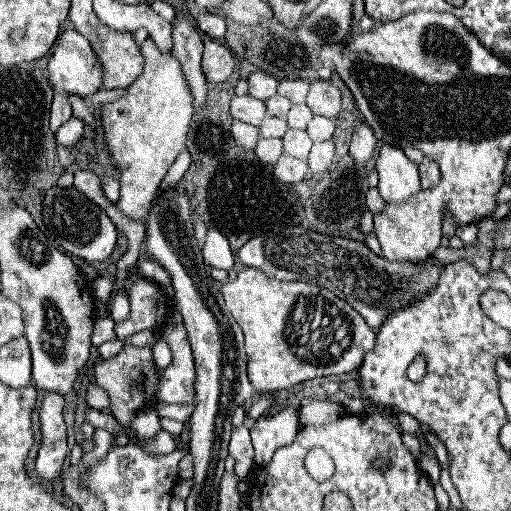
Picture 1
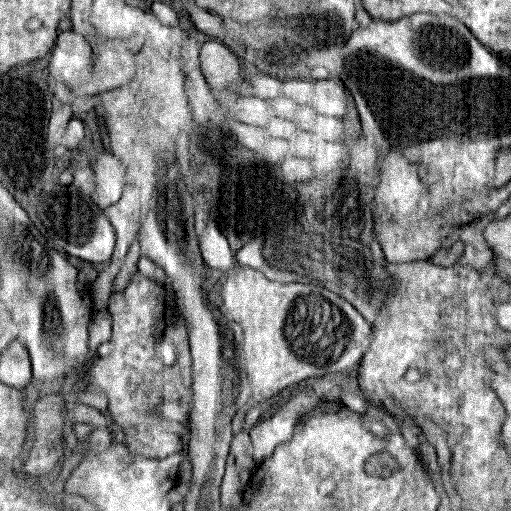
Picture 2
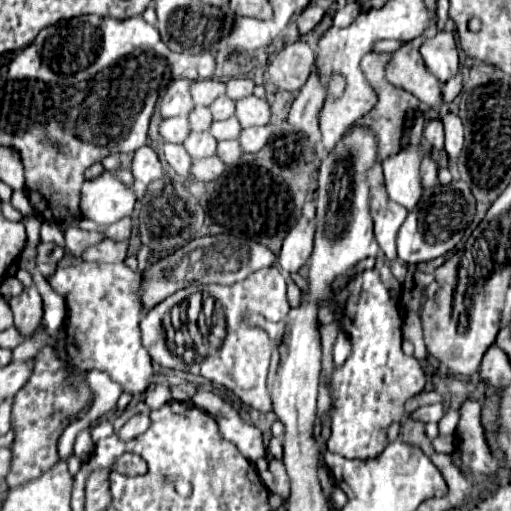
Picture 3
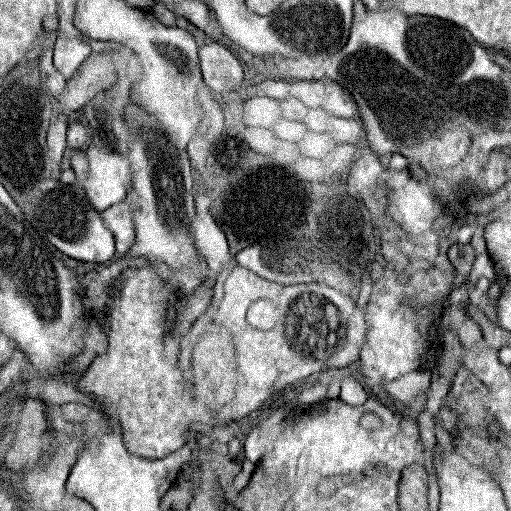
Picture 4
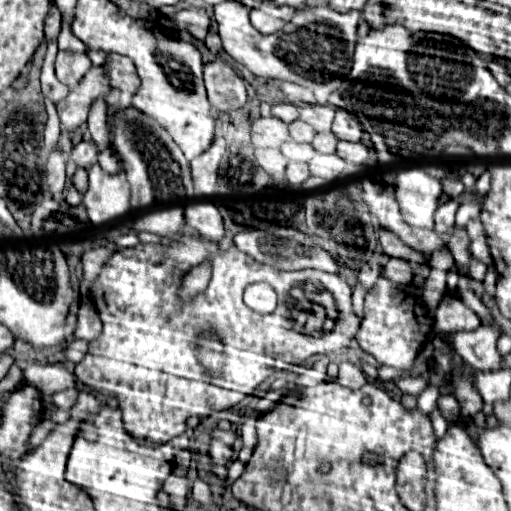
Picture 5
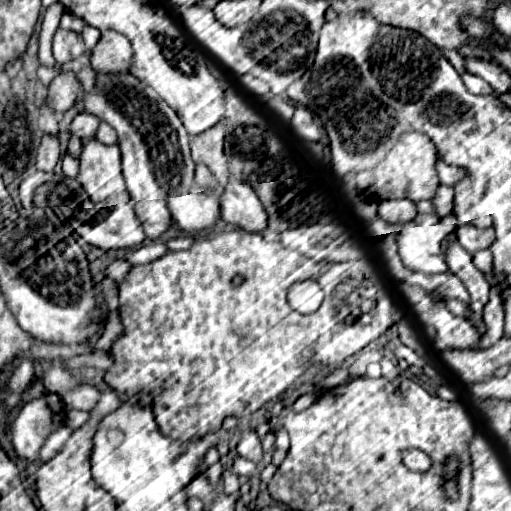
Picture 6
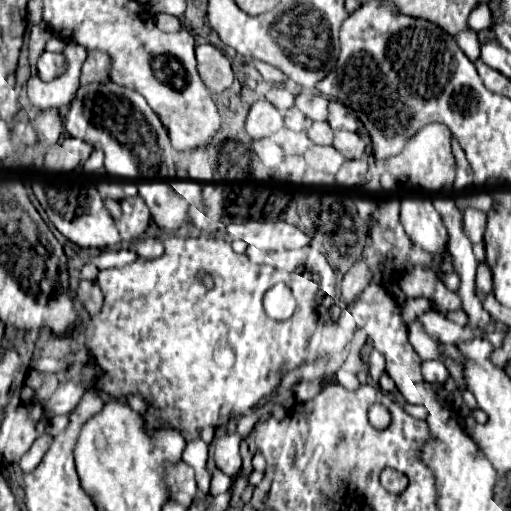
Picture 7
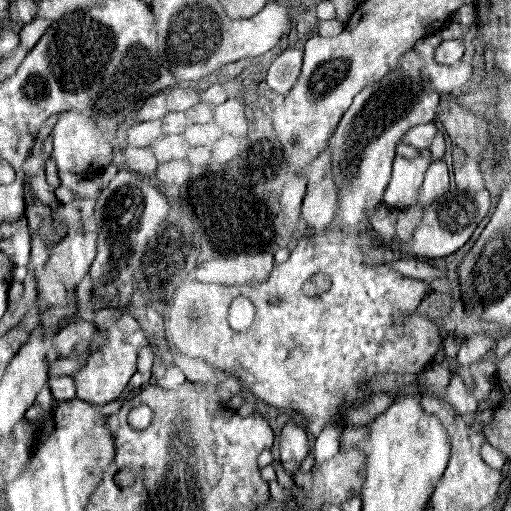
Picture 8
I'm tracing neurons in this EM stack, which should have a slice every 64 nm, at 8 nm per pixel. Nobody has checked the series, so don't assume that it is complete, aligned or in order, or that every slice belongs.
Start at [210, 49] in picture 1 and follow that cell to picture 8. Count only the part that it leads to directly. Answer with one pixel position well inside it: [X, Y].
[284, 69]

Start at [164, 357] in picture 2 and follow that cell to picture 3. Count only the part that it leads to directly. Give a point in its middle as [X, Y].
[341, 350]

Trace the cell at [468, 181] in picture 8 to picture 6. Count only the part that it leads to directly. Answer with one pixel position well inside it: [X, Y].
[48, 158]

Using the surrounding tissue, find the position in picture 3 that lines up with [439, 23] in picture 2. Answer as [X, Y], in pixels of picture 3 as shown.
[71, 23]

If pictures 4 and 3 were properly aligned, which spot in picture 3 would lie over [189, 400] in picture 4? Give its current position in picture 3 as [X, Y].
[321, 400]

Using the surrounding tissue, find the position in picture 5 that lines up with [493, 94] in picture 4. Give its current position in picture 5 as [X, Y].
[496, 113]

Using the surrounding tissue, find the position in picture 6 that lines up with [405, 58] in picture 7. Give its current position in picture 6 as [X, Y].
[383, 63]

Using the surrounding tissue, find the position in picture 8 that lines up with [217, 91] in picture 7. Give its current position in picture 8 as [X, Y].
[282, 94]

